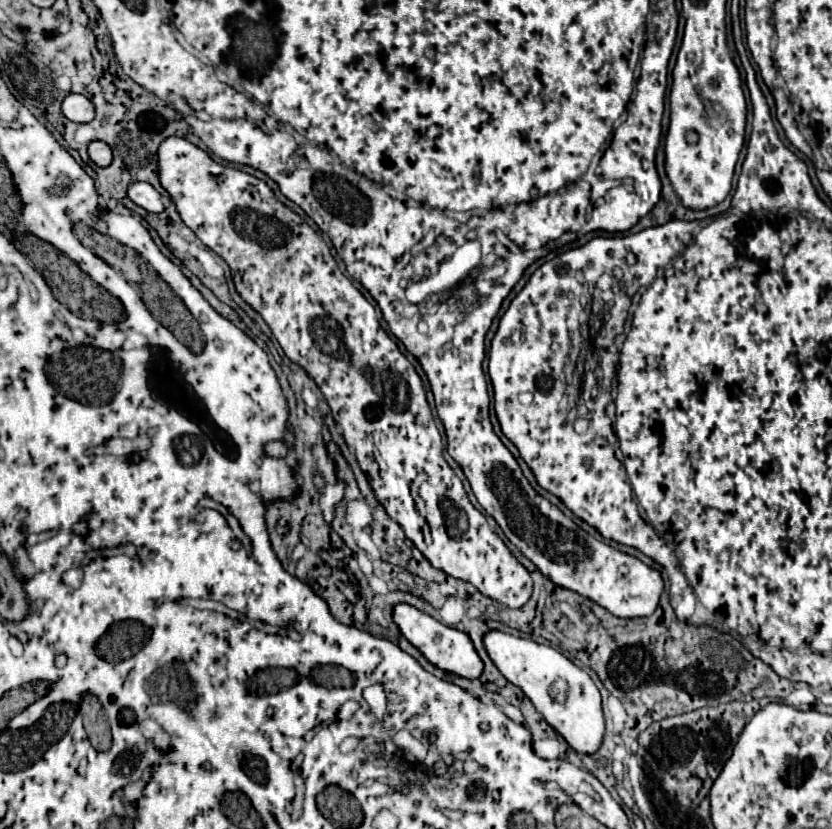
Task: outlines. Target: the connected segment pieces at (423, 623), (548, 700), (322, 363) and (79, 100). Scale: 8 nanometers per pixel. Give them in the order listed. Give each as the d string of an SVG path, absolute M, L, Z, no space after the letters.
M398 603L394 605L392 609L392 619L394 623L398 625L398 629L402 631L402 635L432 663L436 665L438 669L444 669L444 671L450 671L454 675L460 675L460 677L466 677L466 679L476 679L480 677L482 669L484 669L484 663L482 659L478 657L470 637L458 629L452 629L448 625L442 625L440 621L436 621L434 617L418 611L416 607L408 605L408 603Z
M488 631L484 635L484 647L498 671L524 691L536 711L542 713L542 717L568 741L574 751L594 753L602 745L604 717L600 691L586 671L578 669L570 659L550 645L540 645L502 631Z
M168 137L160 143L158 179L170 193L182 221L206 247L216 251L228 263L236 291L262 315L286 357L316 381L336 425L342 429L346 445L350 449L354 445L354 457L390 519L404 529L406 537L436 569L472 583L482 595L510 609L520 609L532 595L530 573L488 527L486 517L468 501L462 481L442 457L442 437L432 419L432 409L426 401L426 389L420 375L380 327L374 307L352 285L352 281L342 275L322 237L316 235L310 225L300 227L304 219L282 205L264 181L212 161L206 151L182 137Z
M70 93L64 101L62 101L62 113L66 119L76 121L76 123L88 123L94 119L94 105L84 97L84 95L76 95Z

